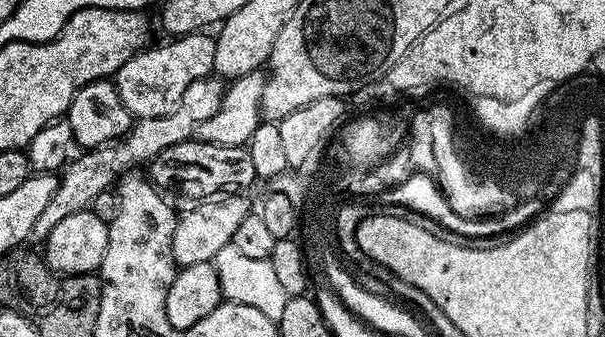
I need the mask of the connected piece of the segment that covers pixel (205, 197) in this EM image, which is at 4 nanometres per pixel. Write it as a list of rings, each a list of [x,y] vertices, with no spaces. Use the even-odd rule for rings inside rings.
[[[188,139],[161,151],[161,155],[157,155],[149,162],[150,169],[149,180],[156,189],[166,191],[172,198],[183,196],[187,203],[202,203],[205,201],[217,203],[221,199],[238,197],[246,194],[248,192],[247,188],[253,183],[256,184],[257,181],[253,171],[253,159],[249,159],[244,146],[221,147],[198,139]]]

